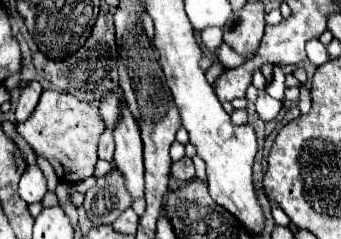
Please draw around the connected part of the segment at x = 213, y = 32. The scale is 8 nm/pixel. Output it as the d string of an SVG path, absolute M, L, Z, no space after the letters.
M207 27L201 32L201 41L207 48L216 54L216 49L223 43L223 29Z

